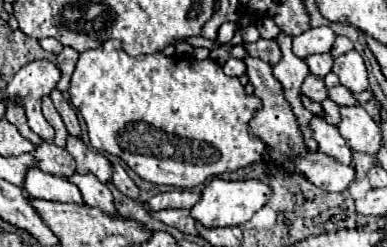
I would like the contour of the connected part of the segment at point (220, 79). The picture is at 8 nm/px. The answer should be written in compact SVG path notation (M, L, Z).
M106 40L102 42L100 48L94 48L94 50L86 50L80 54L78 62L76 62L76 70L72 74L72 80L70 80L70 88L68 88L68 96L70 96L70 104L82 114L82 118L86 120L86 126L88 126L88 136L90 136L90 144L96 148L96 150L104 150L112 156L118 156L122 158L142 180L148 180L152 184L166 184L166 186L180 186L180 188L196 188L200 184L204 184L208 178L212 176L220 176L224 172L234 172L238 168L244 168L248 164L254 164L254 162L260 162L268 156L270 148L268 144L264 144L258 136L250 134L250 120L254 118L256 110L262 108L262 100L254 94L246 94L244 86L240 84L240 80L236 76L226 76L220 68L218 62L214 62L212 58L206 58L206 60L196 60L194 56L164 56L162 52L160 54L142 54L142 56L128 56L124 50L118 48L116 42L112 40Z

